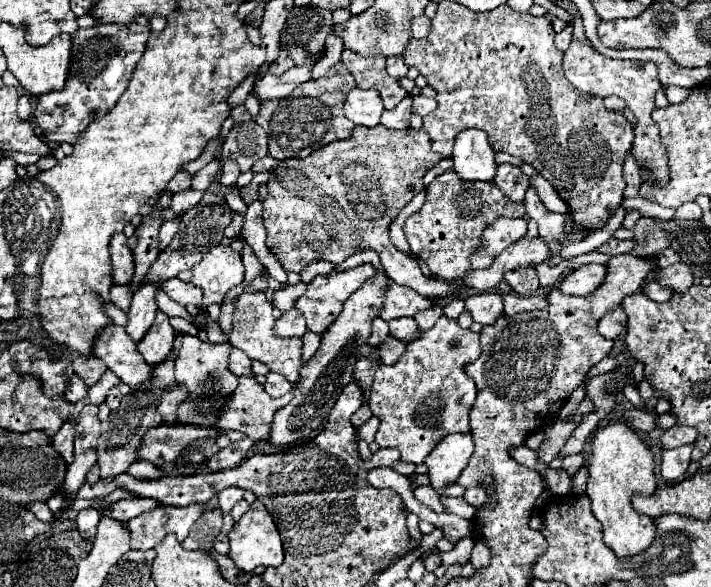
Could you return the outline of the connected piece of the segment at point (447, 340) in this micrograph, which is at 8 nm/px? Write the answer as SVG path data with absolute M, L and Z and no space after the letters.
M448 316L406 346L402 358L392 364L380 364L370 386L368 406L380 418L376 444L396 448L404 462L422 464L434 446L452 432L470 432L468 414L474 406L476 384L464 372L464 366L480 356L480 334L460 328Z

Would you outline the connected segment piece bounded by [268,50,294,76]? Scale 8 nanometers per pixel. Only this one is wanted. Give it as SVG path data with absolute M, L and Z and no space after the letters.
M282 50L282 52L280 52L280 56L278 56L278 60L276 60L274 64L270 64L268 72L270 72L270 74L274 74L274 76L282 76L282 74L284 74L284 72L288 72L292 66L294 66L294 62L292 62L290 54L288 54L286 50Z

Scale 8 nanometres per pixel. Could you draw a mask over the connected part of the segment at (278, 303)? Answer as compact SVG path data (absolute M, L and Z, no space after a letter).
M298 282L298 284L288 284L286 288L282 290L274 290L272 294L272 304L280 310L280 312L286 312L294 306L294 302L304 294L304 288L306 284L304 282Z

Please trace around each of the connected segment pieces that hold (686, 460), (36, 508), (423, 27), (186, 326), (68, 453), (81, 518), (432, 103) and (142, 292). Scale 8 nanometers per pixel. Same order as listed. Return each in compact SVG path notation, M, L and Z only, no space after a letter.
M680 446L674 450L666 450L662 454L662 462L660 462L660 476L666 482L682 480L686 474L686 468L690 464L690 452L692 452L692 446Z
M34 504L34 506L32 506L32 512L34 512L34 516L36 516L38 520L42 520L42 522L54 522L54 512L52 512L46 504Z
M420 16L420 18L416 18L412 22L412 34L414 34L414 38L424 38L428 32L430 32L430 18Z
M170 317L169 321L176 332L183 332L192 336L197 336L198 334L198 329L193 324L183 318Z
M64 422L60 432L56 436L52 436L52 444L56 448L56 452L60 452L60 456L66 460L66 464L72 464L74 460L74 422Z
M86 508L86 510L78 512L74 522L76 522L76 528L78 528L80 536L84 536L84 540L94 540L96 526L100 522L100 512L94 510L94 508Z
M422 94L410 96L410 98L412 98L412 114L418 114L418 116L426 116L426 114L434 112L438 106L434 98L426 98Z
M146 282L140 290L134 292L132 304L128 310L128 324L126 332L134 342L140 342L146 334L146 330L152 326L152 320L156 318L156 292L162 290L162 282Z

